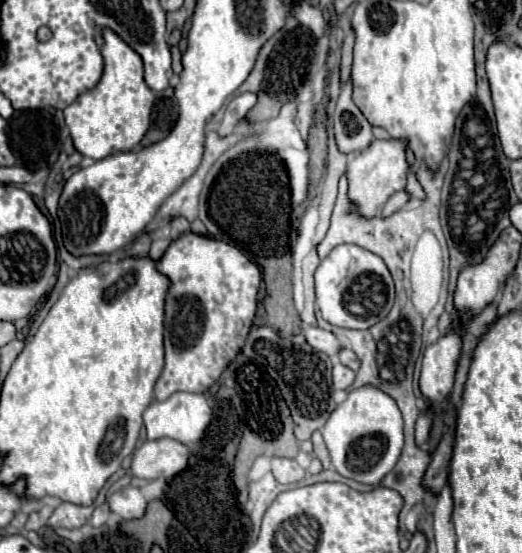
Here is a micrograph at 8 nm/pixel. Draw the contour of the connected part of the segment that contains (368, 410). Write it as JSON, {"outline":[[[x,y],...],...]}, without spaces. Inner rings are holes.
{"outline":[[[363,385],[349,391],[347,399],[335,407],[329,421],[321,431],[329,449],[333,467],[343,475],[359,483],[379,485],[379,481],[395,467],[403,449],[403,419],[401,411],[385,391],[379,387]]]}

